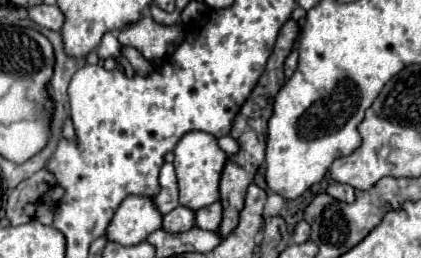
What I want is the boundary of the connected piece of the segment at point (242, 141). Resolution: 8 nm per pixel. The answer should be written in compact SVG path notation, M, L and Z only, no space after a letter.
M288 19L284 23L284 27L280 29L280 35L276 39L276 45L274 45L274 51L268 59L268 65L266 65L266 71L262 73L262 77L258 79L256 87L252 89L250 97L244 101L244 105L240 107L240 111L236 113L234 121L232 121L232 131L230 135L238 141L240 145L240 153L234 155L232 159L228 159L226 167L224 167L224 173L222 173L222 179L220 179L220 201L222 201L222 207L224 207L224 217L222 217L222 225L220 225L220 235L228 235L236 225L238 225L238 217L240 217L240 211L244 207L244 197L246 197L246 189L248 185L254 181L254 175L258 171L258 167L262 165L264 161L264 149L266 149L266 125L268 125L268 119L272 117L272 103L274 103L274 97L278 95L280 87L286 83L286 77L284 77L284 59L290 55L292 51L292 45L296 41L296 37L300 35L300 25L294 21L294 19Z

